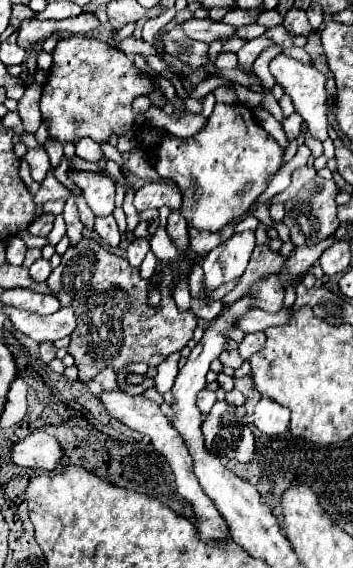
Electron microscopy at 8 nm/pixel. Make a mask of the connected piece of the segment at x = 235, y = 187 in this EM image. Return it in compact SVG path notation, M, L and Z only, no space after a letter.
M216 103L212 115L208 117L206 127L198 131L194 137L180 139L170 133L160 133L160 139L152 149L152 163L156 173L160 177L170 177L182 189L184 199L182 199L180 213L186 217L188 225L212 233L220 231L226 223L242 215L264 193L270 179L282 167L282 157L284 157L284 149L262 129L262 125L258 125L252 109L241 103L231 105Z

